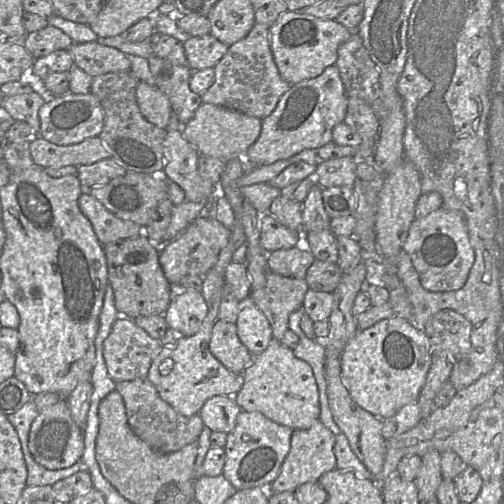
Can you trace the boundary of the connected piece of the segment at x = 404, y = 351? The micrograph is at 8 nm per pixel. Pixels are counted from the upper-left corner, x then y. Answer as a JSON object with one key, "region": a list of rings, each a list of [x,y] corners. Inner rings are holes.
{"region":[[[395,315],[358,331],[340,356],[342,381],[352,400],[382,420],[403,406],[418,402],[431,363],[432,344],[428,336]]]}

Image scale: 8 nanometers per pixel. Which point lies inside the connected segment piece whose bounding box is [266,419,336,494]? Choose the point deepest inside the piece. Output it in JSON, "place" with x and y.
{"place":[311,454]}

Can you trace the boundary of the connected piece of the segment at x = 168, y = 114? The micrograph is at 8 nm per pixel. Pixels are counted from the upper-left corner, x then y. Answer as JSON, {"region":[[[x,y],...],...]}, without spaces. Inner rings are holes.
{"region":[[[138,82],[136,100],[145,119],[161,129],[167,129],[172,119],[172,106],[167,95],[155,84]]]}

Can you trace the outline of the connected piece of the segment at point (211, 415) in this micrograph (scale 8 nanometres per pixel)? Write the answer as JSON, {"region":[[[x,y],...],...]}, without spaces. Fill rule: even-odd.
{"region":[[[217,395],[204,403],[199,415],[204,426],[211,431],[230,433],[234,430],[237,416],[241,411],[234,399]]]}

